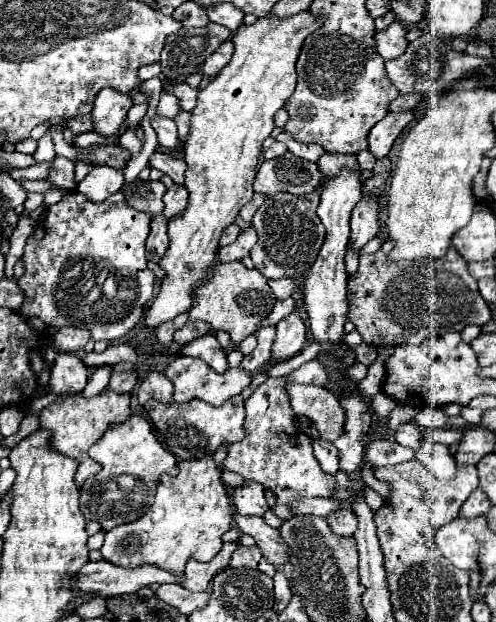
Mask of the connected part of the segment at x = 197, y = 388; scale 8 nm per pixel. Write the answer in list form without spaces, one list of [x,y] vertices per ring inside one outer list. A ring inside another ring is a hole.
[[[179,356],[175,358],[167,368],[165,368],[165,376],[173,382],[173,400],[183,404],[183,402],[191,402],[191,400],[203,400],[211,406],[221,406],[223,402],[227,402],[229,398],[241,394],[241,390],[245,386],[249,386],[251,376],[245,374],[245,370],[227,370],[225,374],[217,374],[215,370],[209,370],[209,366],[205,366],[205,362],[197,360],[197,358],[189,358],[189,356]]]

